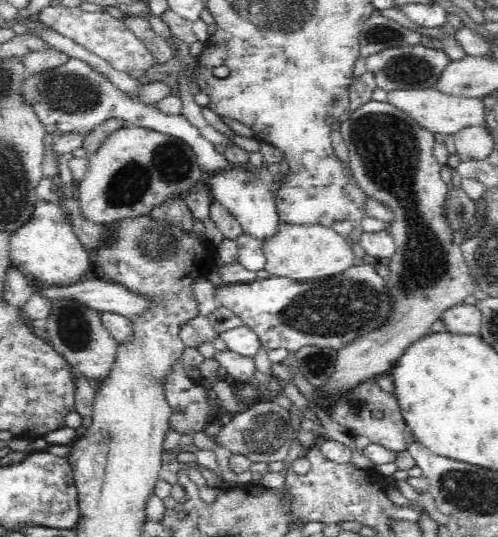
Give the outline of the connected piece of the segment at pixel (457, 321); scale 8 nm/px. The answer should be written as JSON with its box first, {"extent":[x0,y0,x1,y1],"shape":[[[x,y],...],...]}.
{"extent":[441,303,482,335],"shape":[[[458,303],[441,314],[446,332],[451,335],[478,335],[482,326],[482,313],[476,305]]]}

